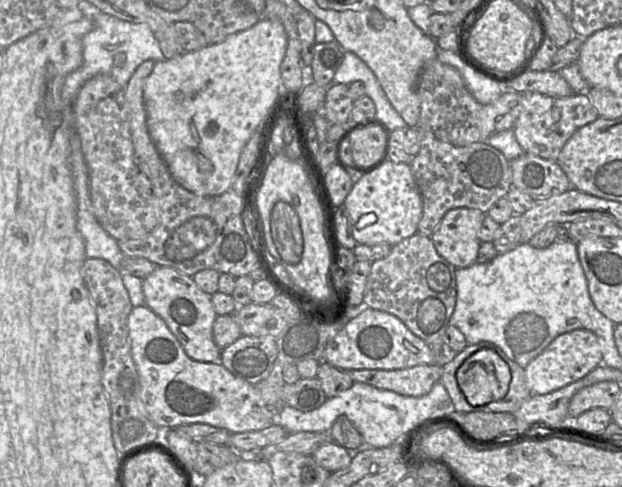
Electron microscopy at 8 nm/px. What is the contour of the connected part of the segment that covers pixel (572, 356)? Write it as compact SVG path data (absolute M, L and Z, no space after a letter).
M577 329L556 337L525 367L525 381L531 395L544 395L573 383L602 364L602 349L597 336L585 329Z

